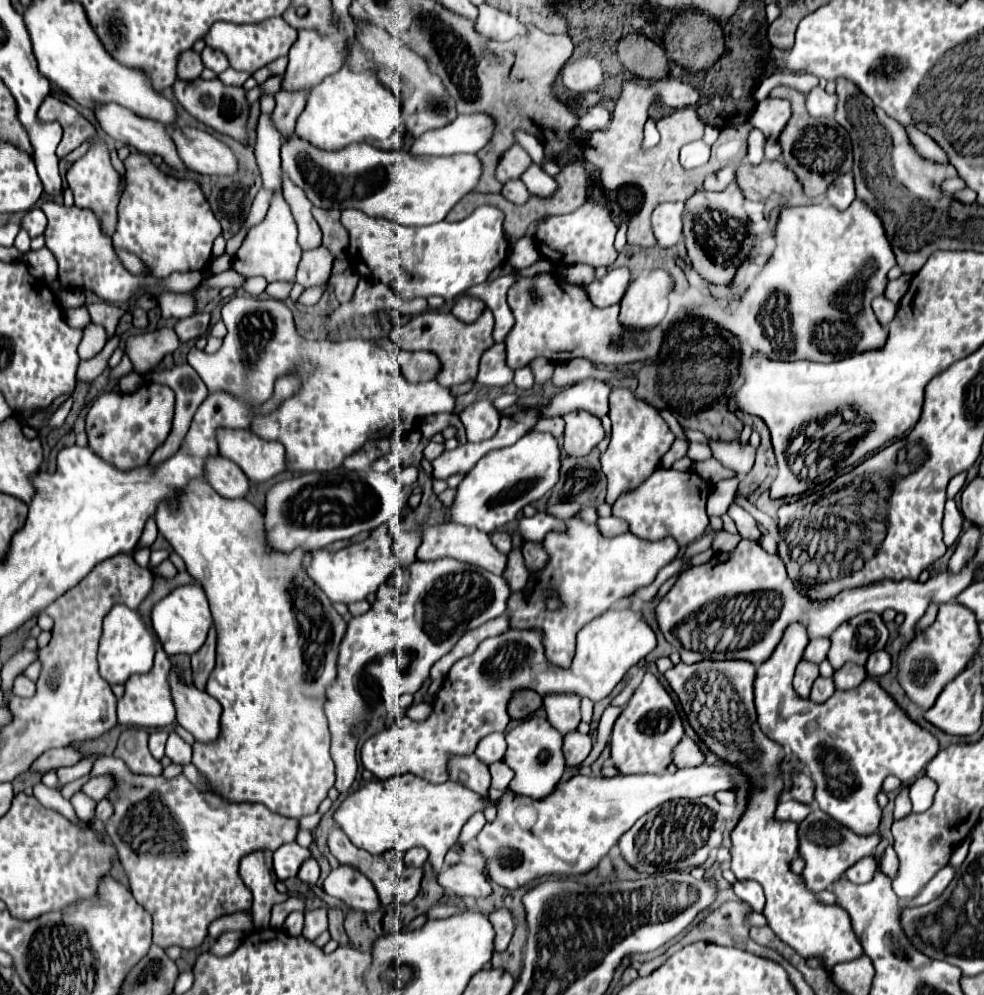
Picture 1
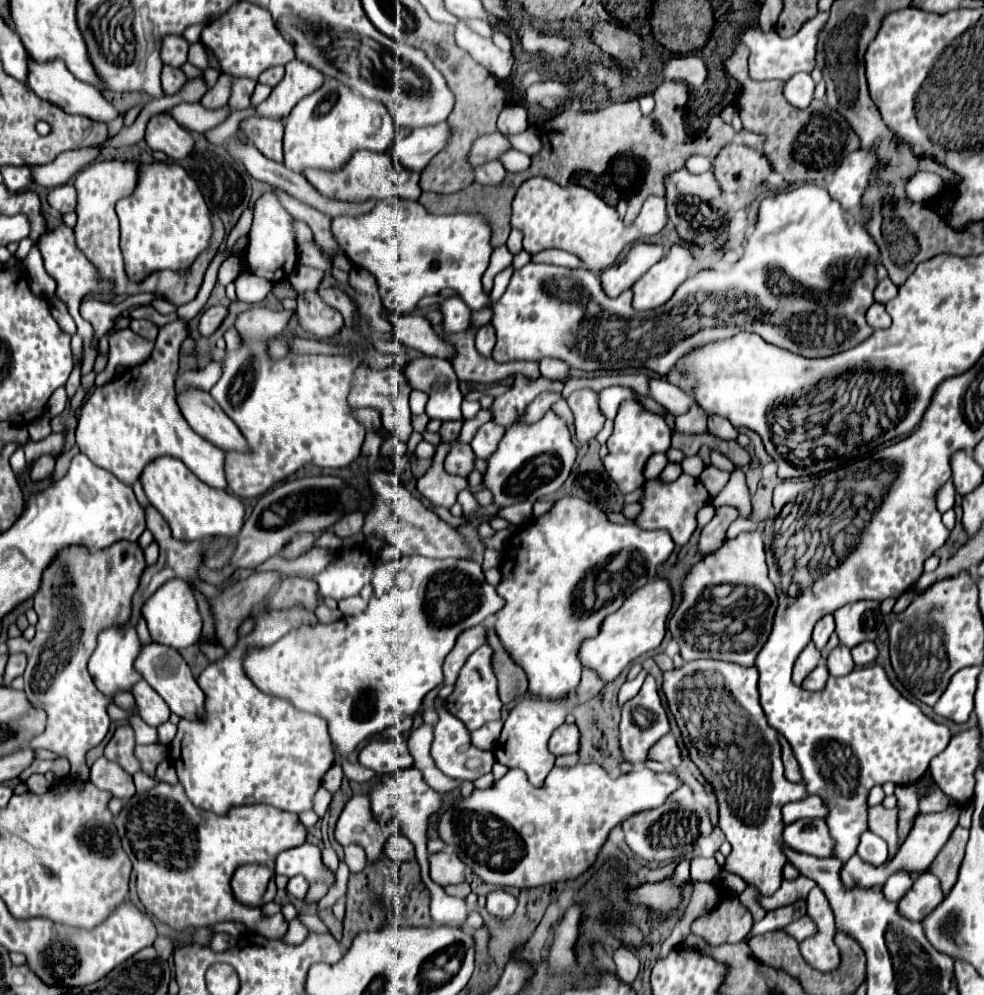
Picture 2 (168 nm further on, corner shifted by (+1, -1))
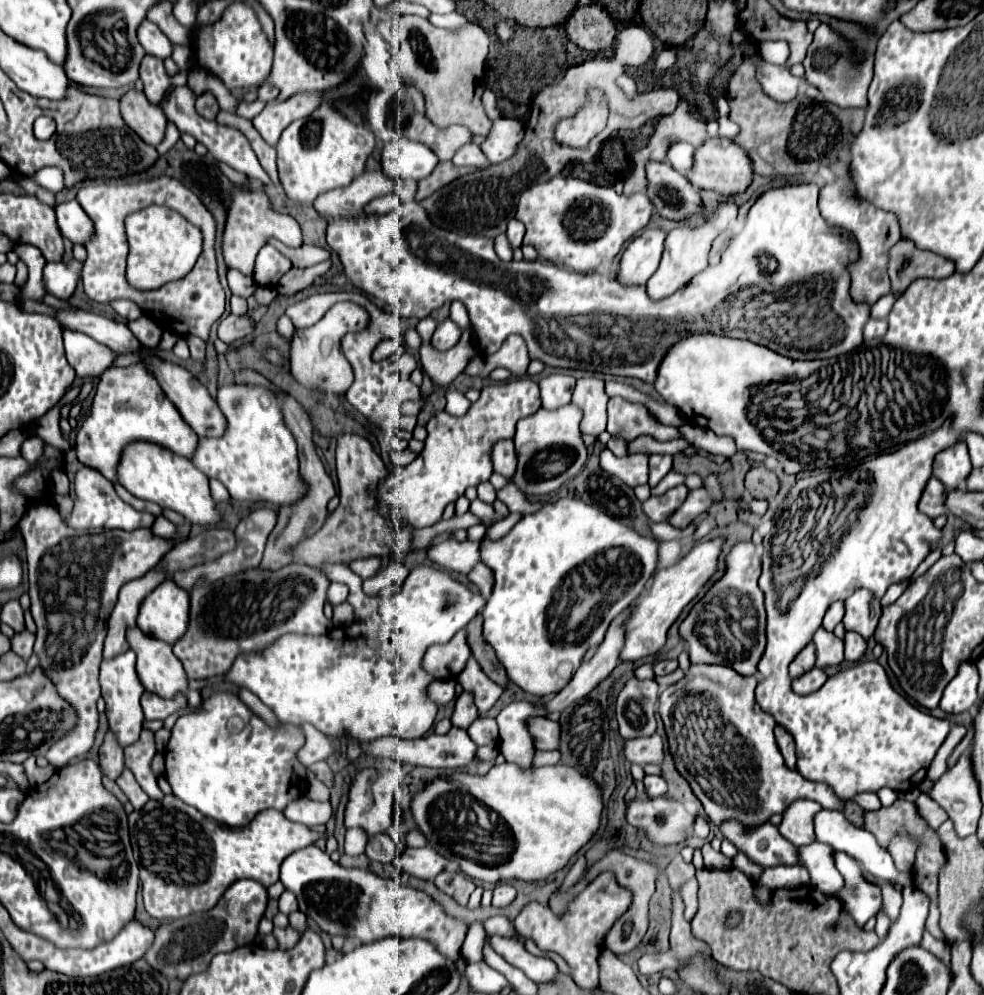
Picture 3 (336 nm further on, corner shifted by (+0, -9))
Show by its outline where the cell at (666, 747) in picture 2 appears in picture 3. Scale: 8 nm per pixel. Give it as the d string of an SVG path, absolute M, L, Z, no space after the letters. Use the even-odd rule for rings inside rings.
M654 733L646 739L626 739L624 757L630 763L638 763L638 765L660 763L662 761L662 737Z

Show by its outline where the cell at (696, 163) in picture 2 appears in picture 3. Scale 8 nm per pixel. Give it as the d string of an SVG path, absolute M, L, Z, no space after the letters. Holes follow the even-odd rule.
M672 141L666 153L666 161L680 173L686 173L694 163L694 147L684 141Z

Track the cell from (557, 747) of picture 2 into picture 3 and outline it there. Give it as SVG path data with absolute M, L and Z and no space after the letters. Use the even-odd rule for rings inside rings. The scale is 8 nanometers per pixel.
M542 717L542 719L528 719L526 721L526 727L534 739L534 745L536 749L546 749L546 751L552 751L552 749L558 749L558 735L560 735L560 729L558 729L558 723L548 719L548 717Z

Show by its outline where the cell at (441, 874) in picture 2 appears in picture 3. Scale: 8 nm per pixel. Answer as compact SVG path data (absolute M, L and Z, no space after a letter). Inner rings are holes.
M430 845L426 847L406 847L406 851L402 851L402 855L396 857L394 865L400 869L400 871L406 871L418 879L434 879L444 867L446 867L446 859L436 853Z

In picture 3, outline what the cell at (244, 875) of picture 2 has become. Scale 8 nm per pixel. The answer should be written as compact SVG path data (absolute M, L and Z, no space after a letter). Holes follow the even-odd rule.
M240 879L228 887L214 909L204 913L194 913L182 919L166 919L154 933L154 943L146 951L144 959L166 975L168 979L188 979L192 973L206 971L210 959L220 951L234 951L236 947L248 945L258 935L258 923L266 911L268 895L266 889L252 879Z

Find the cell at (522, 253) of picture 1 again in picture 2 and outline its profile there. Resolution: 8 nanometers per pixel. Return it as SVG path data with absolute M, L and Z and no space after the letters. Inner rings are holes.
M513 229L511 231L511 235L509 235L509 239L507 239L507 247L509 247L509 251L513 253L513 255L517 255L521 249L523 249L523 235L521 235L521 231L517 231L517 229Z

